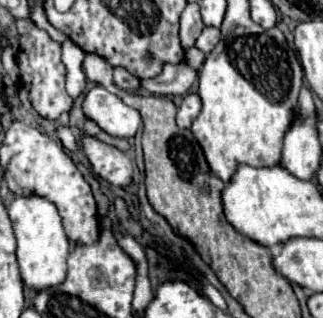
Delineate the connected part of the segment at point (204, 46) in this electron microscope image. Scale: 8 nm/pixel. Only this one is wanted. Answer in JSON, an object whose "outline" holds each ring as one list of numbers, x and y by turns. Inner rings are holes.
{"outline":[[206,27,206,29,202,31,202,35,198,37,198,41,196,41,196,47,198,47,204,55,208,55,208,53,214,49,214,45,218,43,218,35,220,35,220,29]]}

